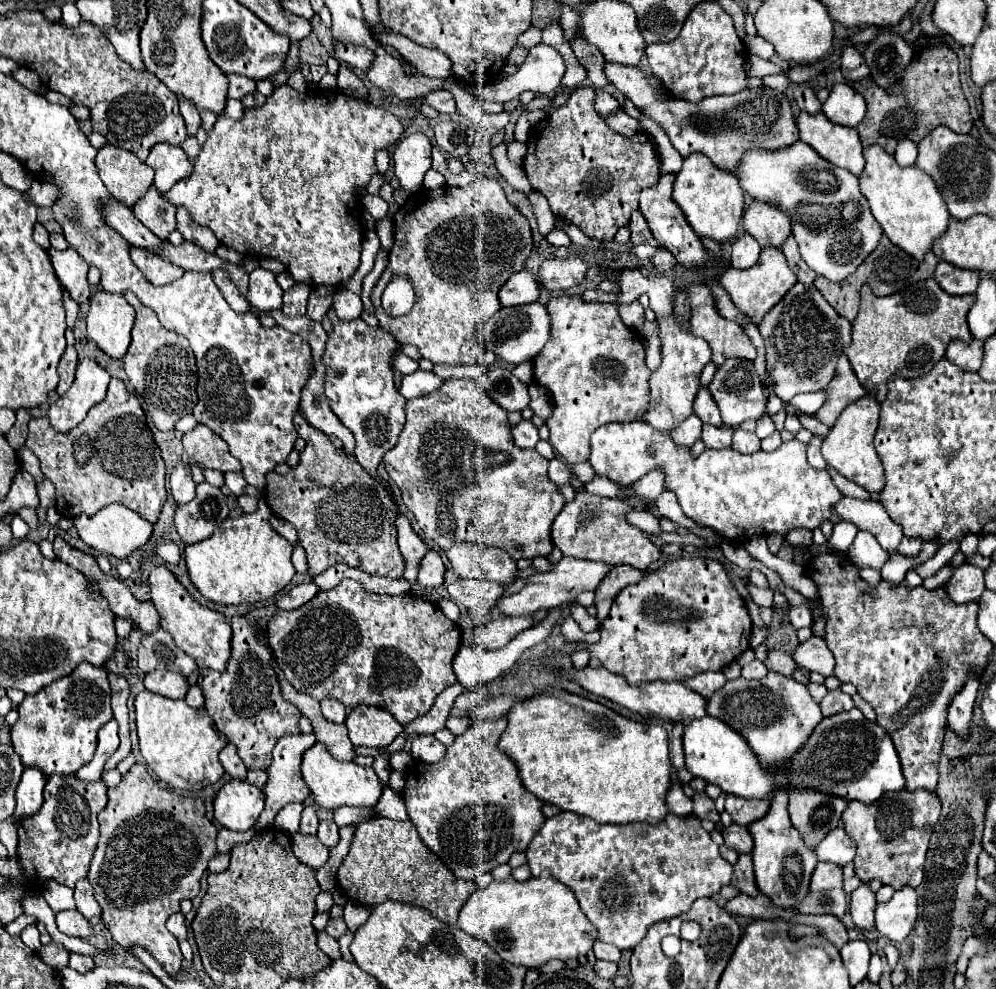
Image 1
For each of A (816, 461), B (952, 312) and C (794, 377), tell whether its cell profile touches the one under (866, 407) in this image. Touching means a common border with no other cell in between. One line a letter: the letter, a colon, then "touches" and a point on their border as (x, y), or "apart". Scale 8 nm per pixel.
A: touches (822, 453)
B: touches (875, 395)
C: apart

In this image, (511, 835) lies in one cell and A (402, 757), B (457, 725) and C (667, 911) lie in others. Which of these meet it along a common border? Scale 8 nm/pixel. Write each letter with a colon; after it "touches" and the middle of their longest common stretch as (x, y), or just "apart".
A: touches (408, 765)
B: touches (464, 731)
C: touches (534, 835)

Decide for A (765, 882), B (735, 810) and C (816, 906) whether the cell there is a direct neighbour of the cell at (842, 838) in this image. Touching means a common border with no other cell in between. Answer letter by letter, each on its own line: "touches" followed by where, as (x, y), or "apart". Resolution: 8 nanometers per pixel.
A: touches (816, 855)
B: apart
C: touches (831, 863)

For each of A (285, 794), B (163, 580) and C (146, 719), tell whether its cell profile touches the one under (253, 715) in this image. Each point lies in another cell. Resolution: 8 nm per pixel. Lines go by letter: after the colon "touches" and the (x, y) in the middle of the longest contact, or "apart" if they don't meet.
A: touches (272, 751)
B: touches (230, 653)
C: touches (215, 724)

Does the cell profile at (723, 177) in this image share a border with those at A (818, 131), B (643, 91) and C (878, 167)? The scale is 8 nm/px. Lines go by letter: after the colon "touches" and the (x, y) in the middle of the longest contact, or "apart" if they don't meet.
A: apart
B: touches (711, 161)
C: apart

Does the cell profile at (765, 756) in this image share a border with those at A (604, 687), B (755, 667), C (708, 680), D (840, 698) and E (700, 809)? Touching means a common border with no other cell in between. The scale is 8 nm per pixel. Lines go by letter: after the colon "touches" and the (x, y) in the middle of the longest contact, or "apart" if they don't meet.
A: touches (706, 706)
B: touches (755, 678)
C: touches (717, 690)
D: touches (820, 709)
E: apart

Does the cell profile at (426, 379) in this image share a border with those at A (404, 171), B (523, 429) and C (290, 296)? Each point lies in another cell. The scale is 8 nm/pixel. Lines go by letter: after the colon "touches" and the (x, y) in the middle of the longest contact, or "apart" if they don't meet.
A: apart
B: apart
C: apart

